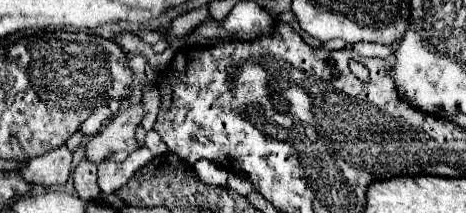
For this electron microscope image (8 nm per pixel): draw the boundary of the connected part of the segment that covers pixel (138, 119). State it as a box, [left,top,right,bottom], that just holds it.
[84,103,144,165]

